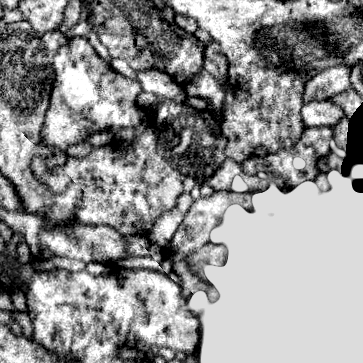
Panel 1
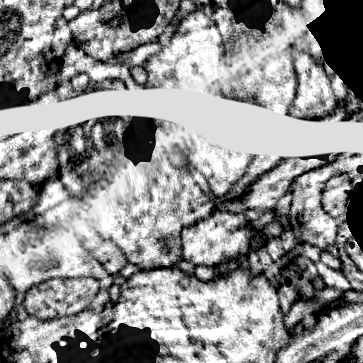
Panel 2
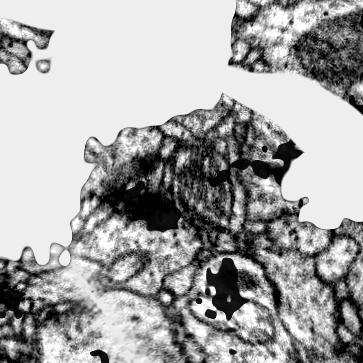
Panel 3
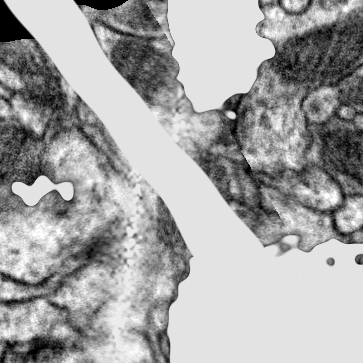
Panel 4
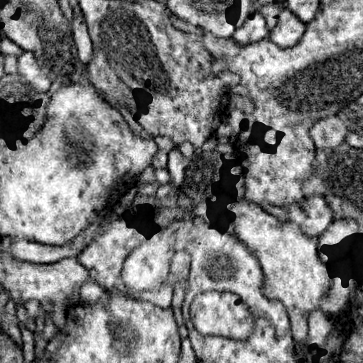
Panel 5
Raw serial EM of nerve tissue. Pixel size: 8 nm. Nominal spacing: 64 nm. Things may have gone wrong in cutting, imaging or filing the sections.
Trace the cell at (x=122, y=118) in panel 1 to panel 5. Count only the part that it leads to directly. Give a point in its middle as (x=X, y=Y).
(x=87, y=160)

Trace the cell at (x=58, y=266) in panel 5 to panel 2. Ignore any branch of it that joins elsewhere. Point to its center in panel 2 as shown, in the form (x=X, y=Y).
(x=223, y=235)

